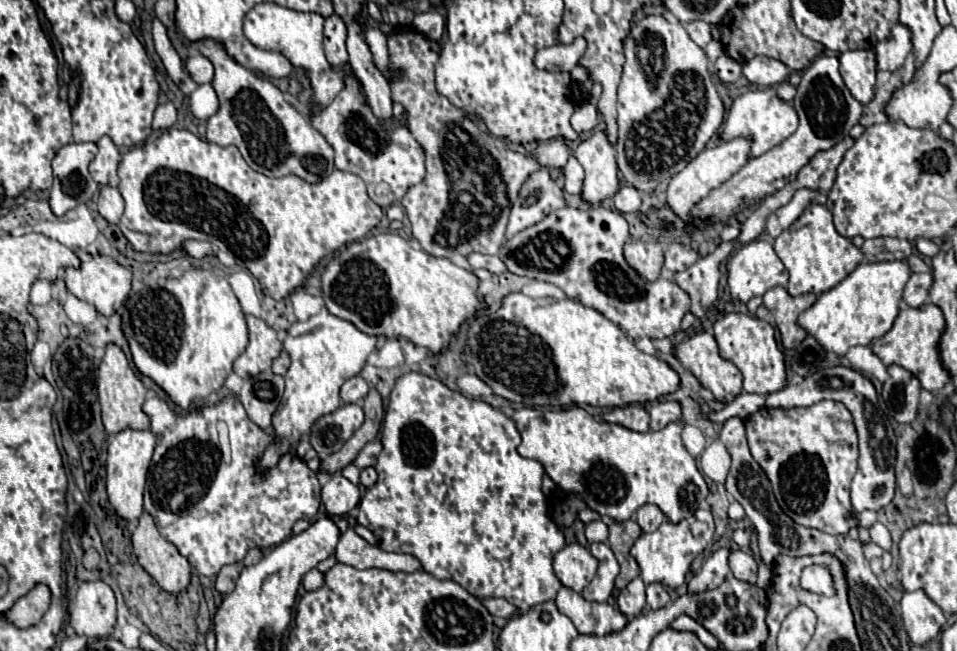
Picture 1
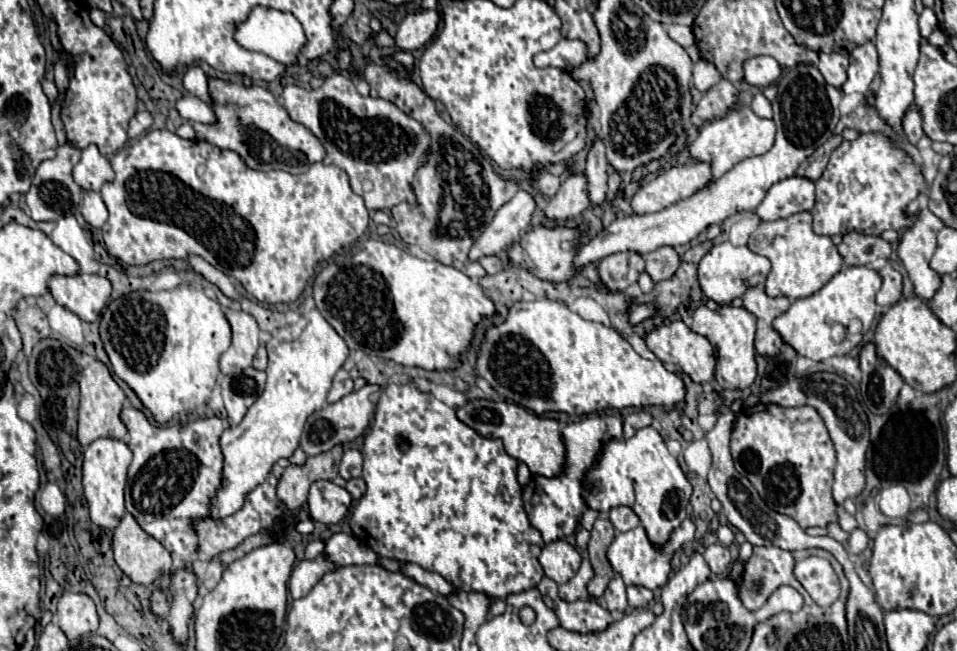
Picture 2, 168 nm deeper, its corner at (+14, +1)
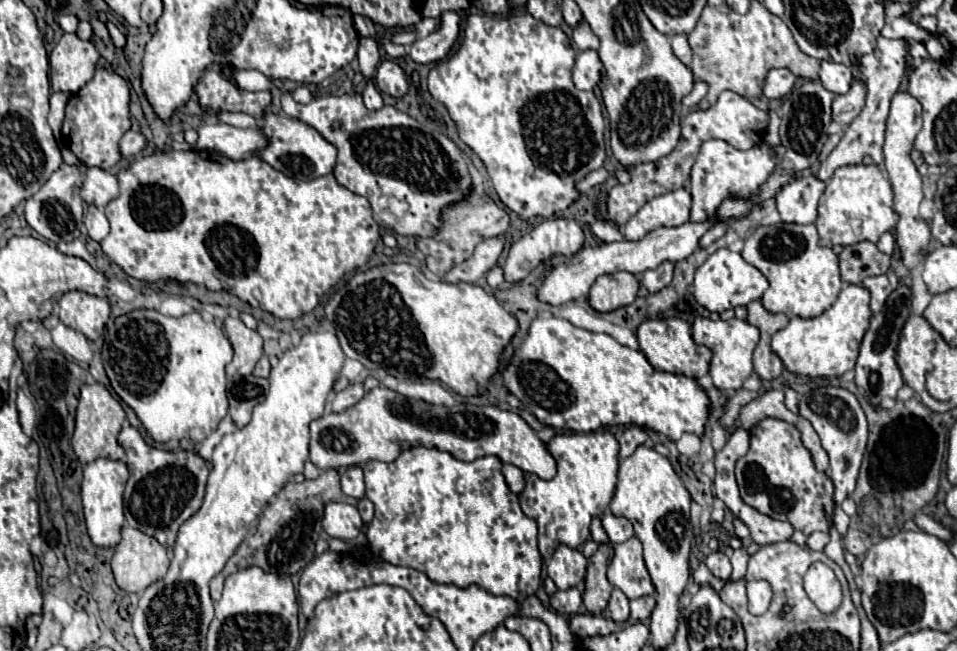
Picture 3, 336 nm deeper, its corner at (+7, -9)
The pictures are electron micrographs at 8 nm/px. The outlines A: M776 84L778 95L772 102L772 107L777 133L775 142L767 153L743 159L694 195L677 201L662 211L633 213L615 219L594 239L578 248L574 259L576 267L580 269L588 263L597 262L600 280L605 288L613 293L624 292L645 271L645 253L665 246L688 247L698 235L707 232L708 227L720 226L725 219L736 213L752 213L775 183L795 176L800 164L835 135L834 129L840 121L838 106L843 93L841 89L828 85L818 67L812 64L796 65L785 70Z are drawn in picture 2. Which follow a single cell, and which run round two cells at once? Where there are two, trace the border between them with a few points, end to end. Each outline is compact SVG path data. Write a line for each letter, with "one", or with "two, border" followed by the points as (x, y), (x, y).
A: two, border (643, 255), (635, 250), (624, 250), (608, 254), (597, 262)

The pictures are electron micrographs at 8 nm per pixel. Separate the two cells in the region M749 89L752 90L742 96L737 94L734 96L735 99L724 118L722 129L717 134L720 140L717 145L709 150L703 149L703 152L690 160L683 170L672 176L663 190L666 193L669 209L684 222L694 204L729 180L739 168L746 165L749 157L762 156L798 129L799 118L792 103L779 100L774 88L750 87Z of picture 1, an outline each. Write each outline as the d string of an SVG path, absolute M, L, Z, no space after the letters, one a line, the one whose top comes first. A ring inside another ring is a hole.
M750 87L750 92L738 96L724 118L722 129L717 134L720 141L730 141L733 138L750 140L749 157L762 156L768 150L778 146L798 129L799 118L791 102L779 100L774 88Z
M746 138L718 141L714 148L703 149L703 152L690 160L683 170L672 176L663 190L666 193L667 205L672 213L685 222L694 204L710 195L711 191L724 184L726 180L738 172L739 168L746 165L746 161L749 159L750 145L750 140Z

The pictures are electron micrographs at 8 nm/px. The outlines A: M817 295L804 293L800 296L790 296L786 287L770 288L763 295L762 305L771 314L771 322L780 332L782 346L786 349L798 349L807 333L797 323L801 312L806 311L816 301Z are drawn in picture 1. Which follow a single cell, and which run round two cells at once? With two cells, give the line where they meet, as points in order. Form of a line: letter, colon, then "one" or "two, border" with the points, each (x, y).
A: one

